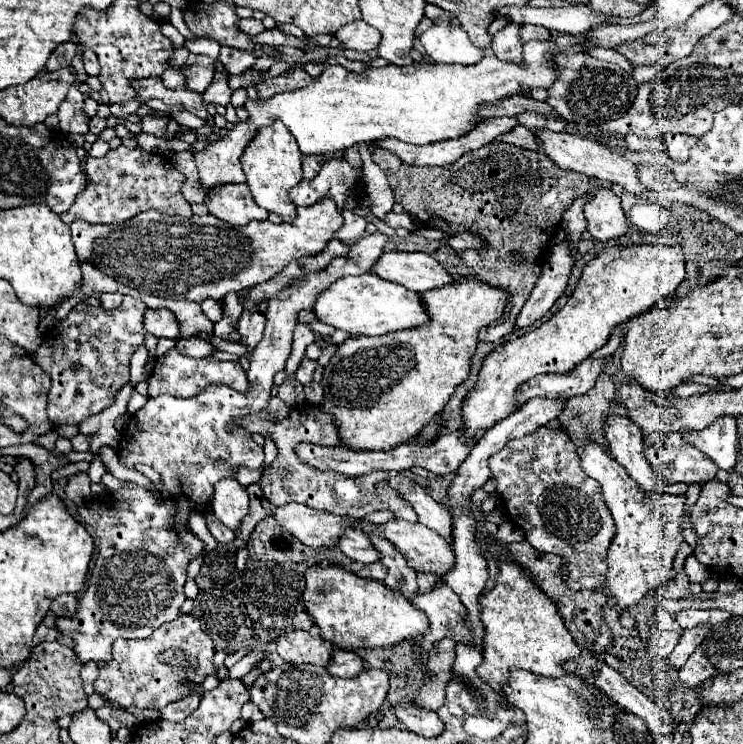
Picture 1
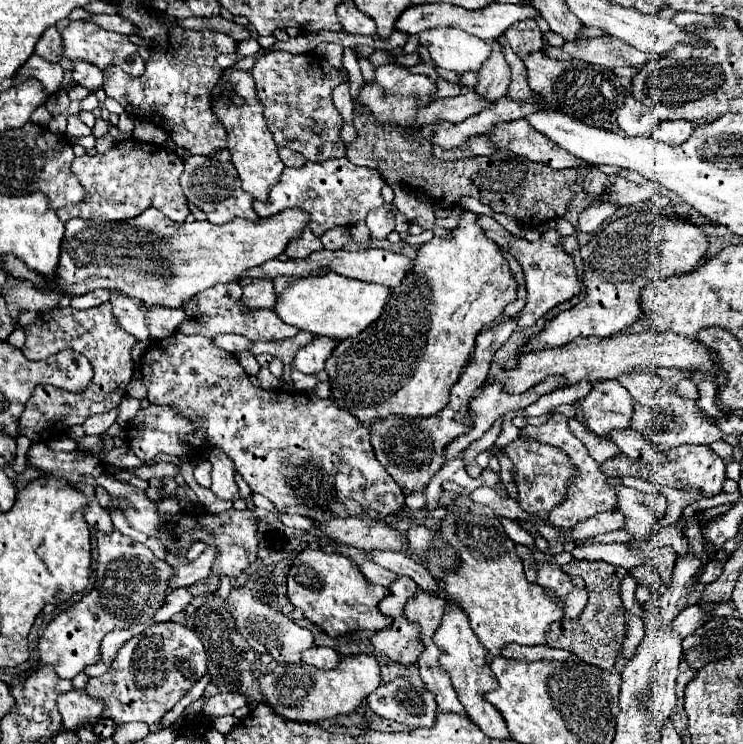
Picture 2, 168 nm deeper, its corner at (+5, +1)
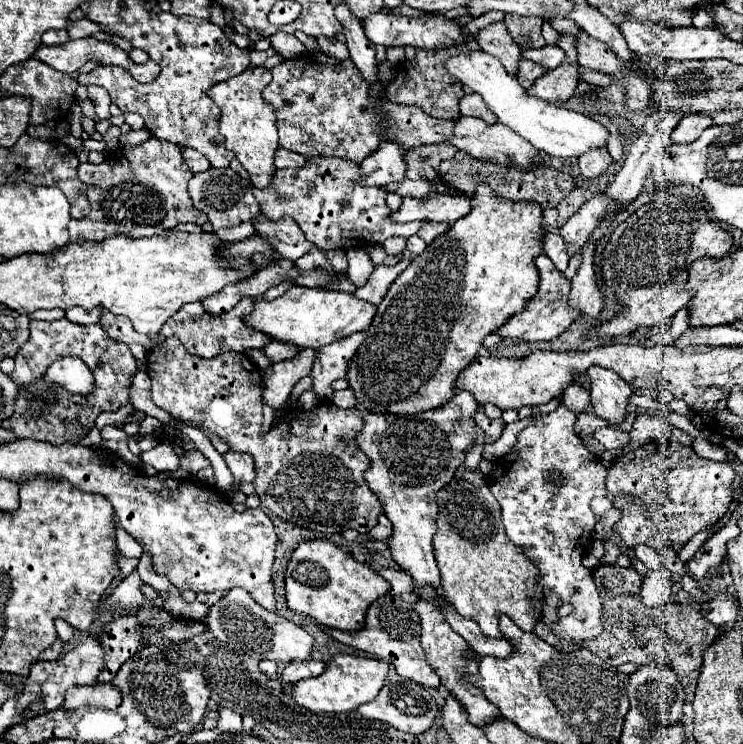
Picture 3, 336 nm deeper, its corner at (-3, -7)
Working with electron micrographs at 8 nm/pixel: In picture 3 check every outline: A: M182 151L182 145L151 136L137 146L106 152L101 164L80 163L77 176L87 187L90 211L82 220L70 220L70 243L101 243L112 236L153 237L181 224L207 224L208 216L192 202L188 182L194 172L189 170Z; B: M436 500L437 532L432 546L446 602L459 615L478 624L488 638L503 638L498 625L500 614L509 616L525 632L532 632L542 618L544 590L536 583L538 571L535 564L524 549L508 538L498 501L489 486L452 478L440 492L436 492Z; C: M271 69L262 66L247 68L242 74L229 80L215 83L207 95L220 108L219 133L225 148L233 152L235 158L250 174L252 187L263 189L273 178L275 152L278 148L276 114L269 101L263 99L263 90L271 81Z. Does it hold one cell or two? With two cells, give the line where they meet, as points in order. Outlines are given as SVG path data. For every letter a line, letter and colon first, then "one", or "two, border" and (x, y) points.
A: one
B: one
C: one

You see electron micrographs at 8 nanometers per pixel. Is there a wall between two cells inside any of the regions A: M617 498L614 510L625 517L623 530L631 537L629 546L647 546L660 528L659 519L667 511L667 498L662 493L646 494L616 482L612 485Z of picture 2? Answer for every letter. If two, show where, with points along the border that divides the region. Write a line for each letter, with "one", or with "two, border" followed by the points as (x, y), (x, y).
A: one

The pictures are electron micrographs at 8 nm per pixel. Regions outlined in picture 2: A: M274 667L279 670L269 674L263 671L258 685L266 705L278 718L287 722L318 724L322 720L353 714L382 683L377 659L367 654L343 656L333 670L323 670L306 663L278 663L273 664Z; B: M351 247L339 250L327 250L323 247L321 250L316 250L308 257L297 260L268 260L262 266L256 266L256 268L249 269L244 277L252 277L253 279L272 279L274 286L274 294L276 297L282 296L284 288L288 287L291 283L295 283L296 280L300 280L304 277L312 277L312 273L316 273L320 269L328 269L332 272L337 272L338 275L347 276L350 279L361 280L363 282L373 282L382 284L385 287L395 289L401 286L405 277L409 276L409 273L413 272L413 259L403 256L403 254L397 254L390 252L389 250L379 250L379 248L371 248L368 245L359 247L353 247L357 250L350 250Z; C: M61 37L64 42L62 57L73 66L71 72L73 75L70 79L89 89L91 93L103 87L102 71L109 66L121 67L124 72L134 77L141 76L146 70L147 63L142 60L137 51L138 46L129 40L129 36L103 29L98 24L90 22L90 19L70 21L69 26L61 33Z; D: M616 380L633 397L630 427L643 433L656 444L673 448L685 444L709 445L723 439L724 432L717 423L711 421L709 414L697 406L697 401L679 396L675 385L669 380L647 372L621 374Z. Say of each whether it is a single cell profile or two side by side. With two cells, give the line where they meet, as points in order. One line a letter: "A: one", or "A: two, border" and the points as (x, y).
A: one
B: two, border (300, 278), (298, 276), (281, 274), (276, 275), (272, 279)
C: two, border (70, 63), (75, 59), (84, 59), (87, 62), (94, 63), (102, 70)
D: one

